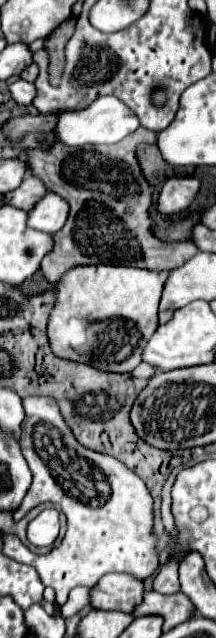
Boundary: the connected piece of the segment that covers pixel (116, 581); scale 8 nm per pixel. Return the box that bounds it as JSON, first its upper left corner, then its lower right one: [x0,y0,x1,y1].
[92,573,144,613]

